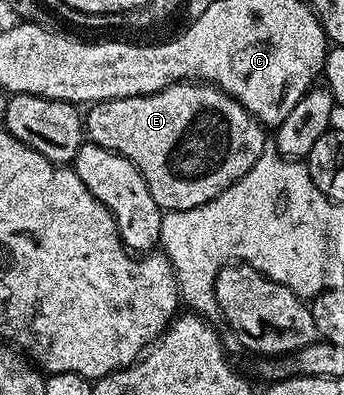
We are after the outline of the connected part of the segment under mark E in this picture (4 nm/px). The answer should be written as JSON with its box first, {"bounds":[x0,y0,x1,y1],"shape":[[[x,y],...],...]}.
{"bounds":[85,81,265,212],"shape":[[[202,81],[172,83],[171,86],[161,89],[152,95],[138,95],[137,97],[125,97],[124,99],[108,99],[106,103],[94,104],[88,111],[91,112],[86,112],[85,115],[86,138],[90,142],[107,147],[113,153],[117,153],[121,157],[133,161],[133,165],[141,173],[141,177],[145,177],[145,185],[149,185],[149,193],[153,193],[153,201],[157,201],[159,210],[162,212],[197,209],[209,201],[213,201],[213,197],[217,197],[222,191],[229,189],[229,185],[233,185],[241,177],[245,177],[245,173],[249,173],[249,169],[263,156],[265,150],[265,144],[263,144],[265,128],[263,124],[258,123],[236,99],[229,97],[222,89],[212,87],[211,84]]]}

